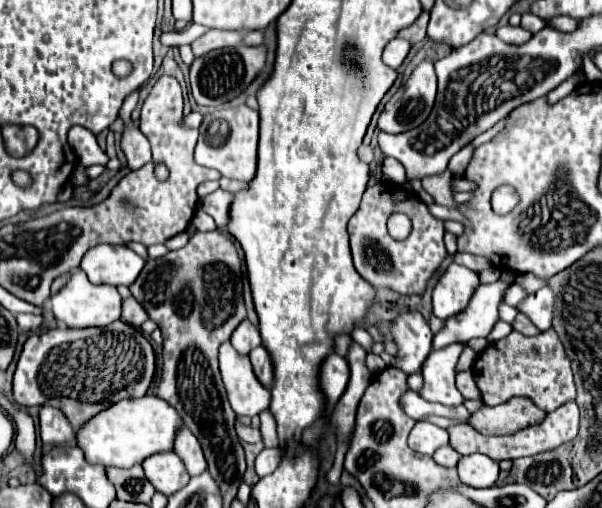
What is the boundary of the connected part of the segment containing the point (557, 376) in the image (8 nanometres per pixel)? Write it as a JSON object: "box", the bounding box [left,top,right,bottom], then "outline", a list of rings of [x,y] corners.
{"box":[474,328,576,412],"outline":[[[550,328],[538,336],[522,336],[520,332],[510,332],[506,338],[488,344],[486,350],[474,362],[474,380],[482,392],[482,402],[496,406],[508,402],[514,396],[530,398],[540,410],[552,412],[568,400],[576,398],[574,378],[570,360],[564,354],[564,346],[556,332]]]}

